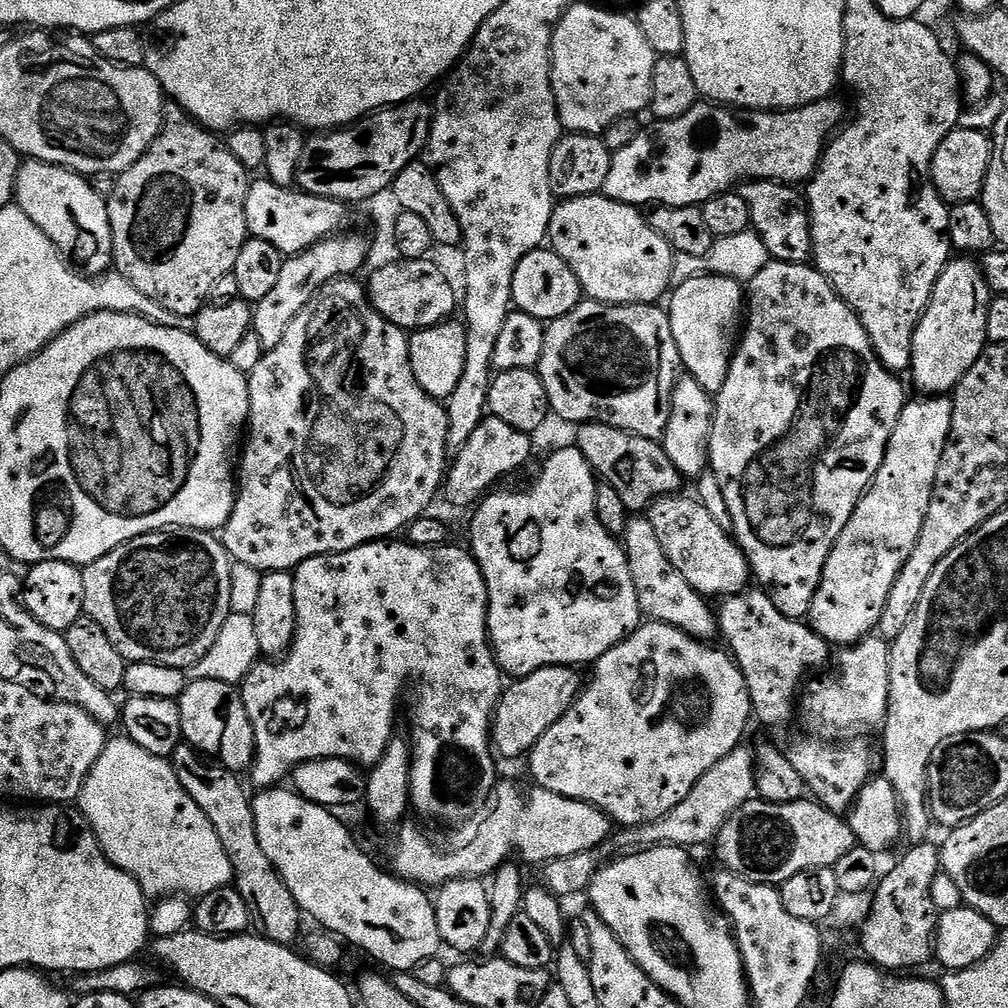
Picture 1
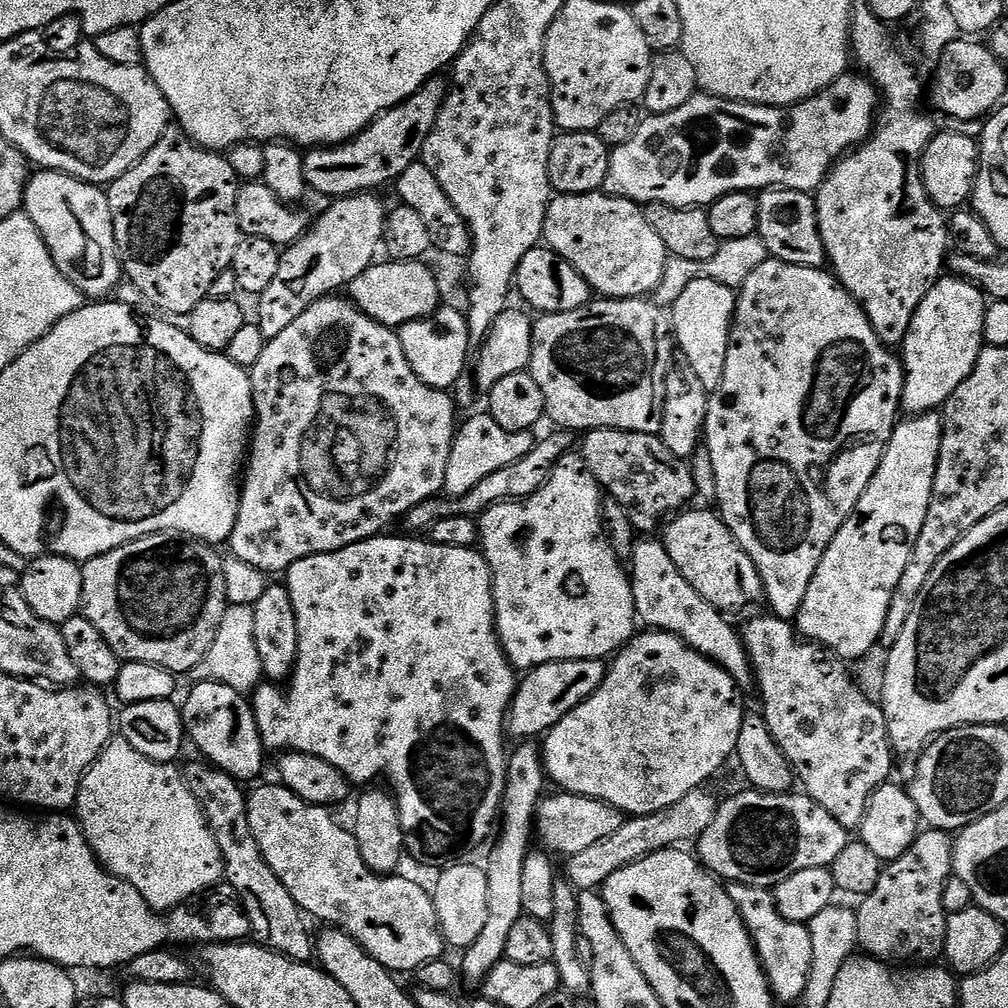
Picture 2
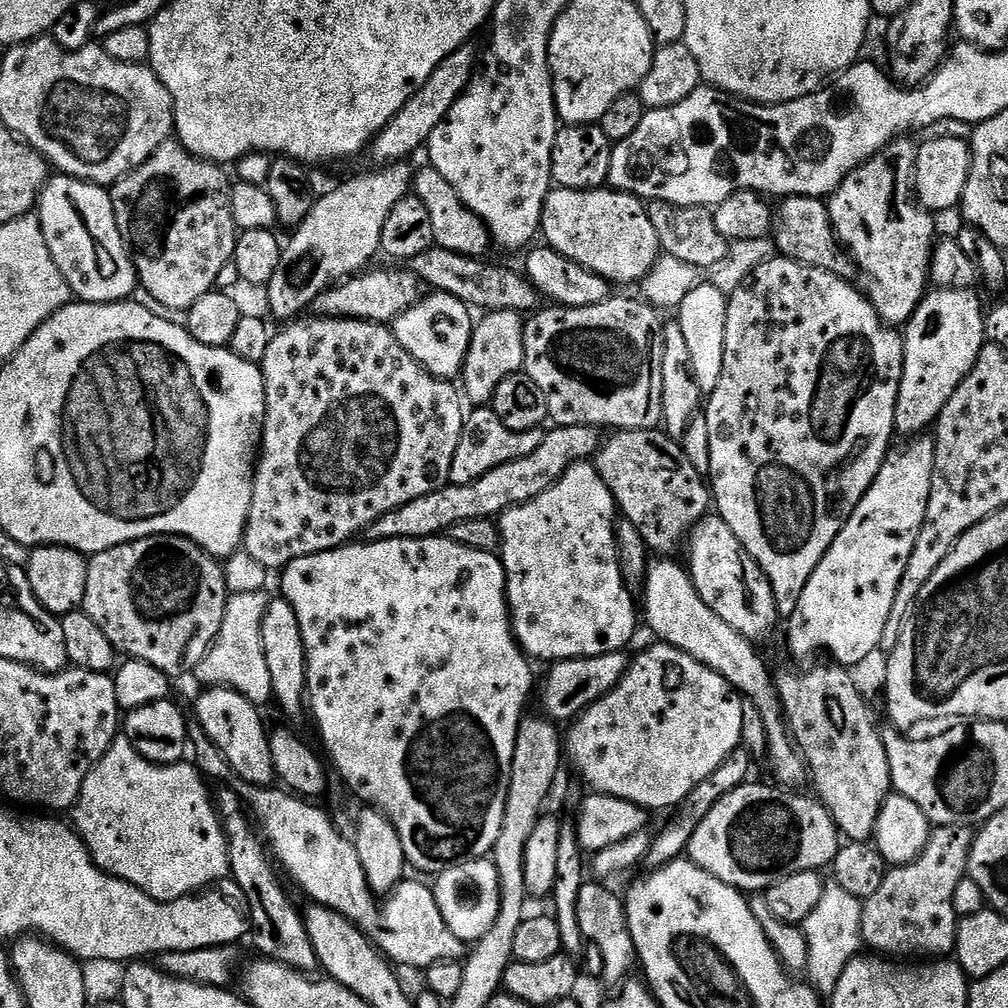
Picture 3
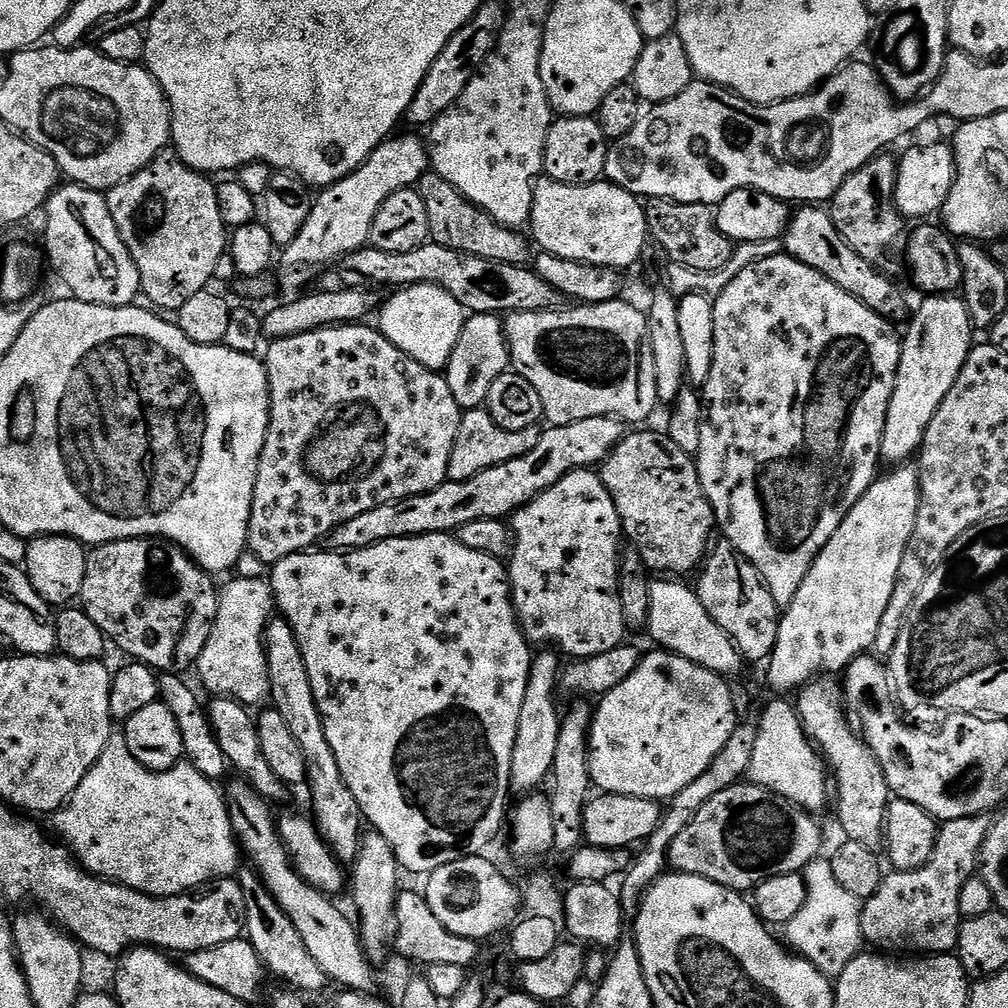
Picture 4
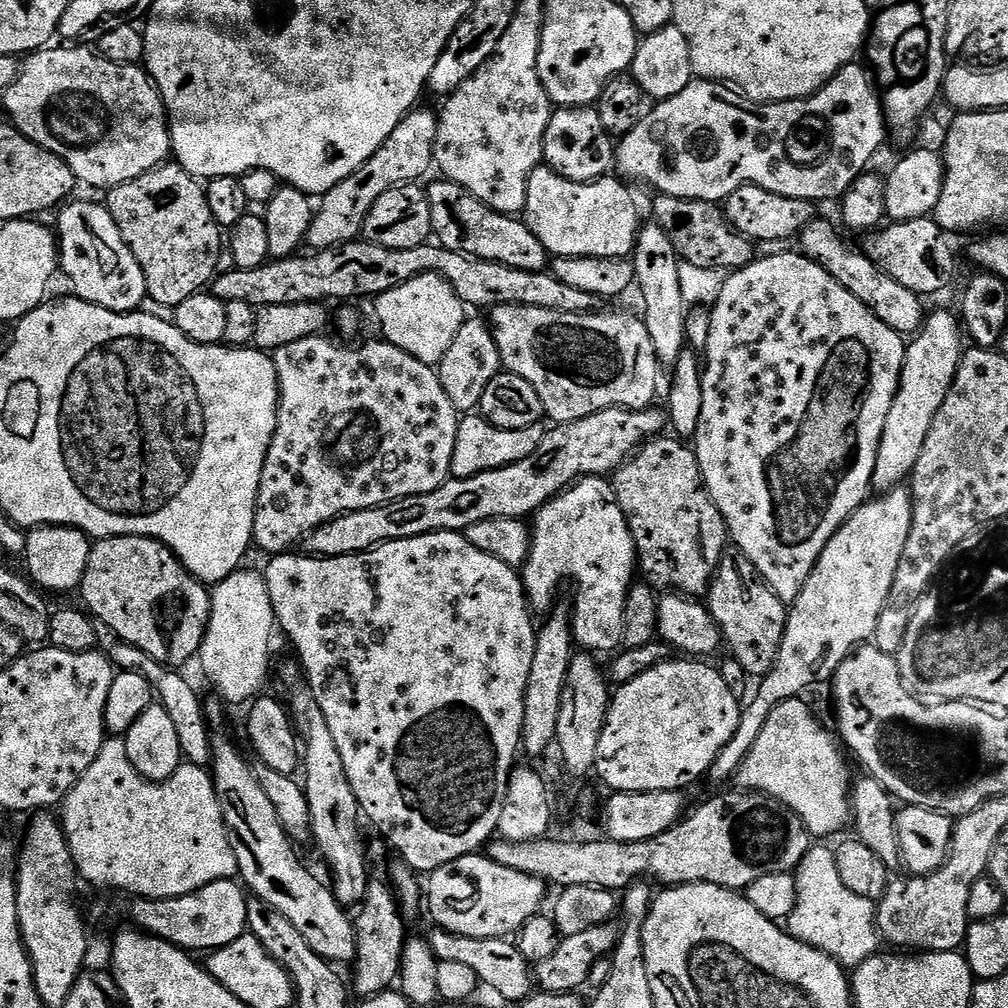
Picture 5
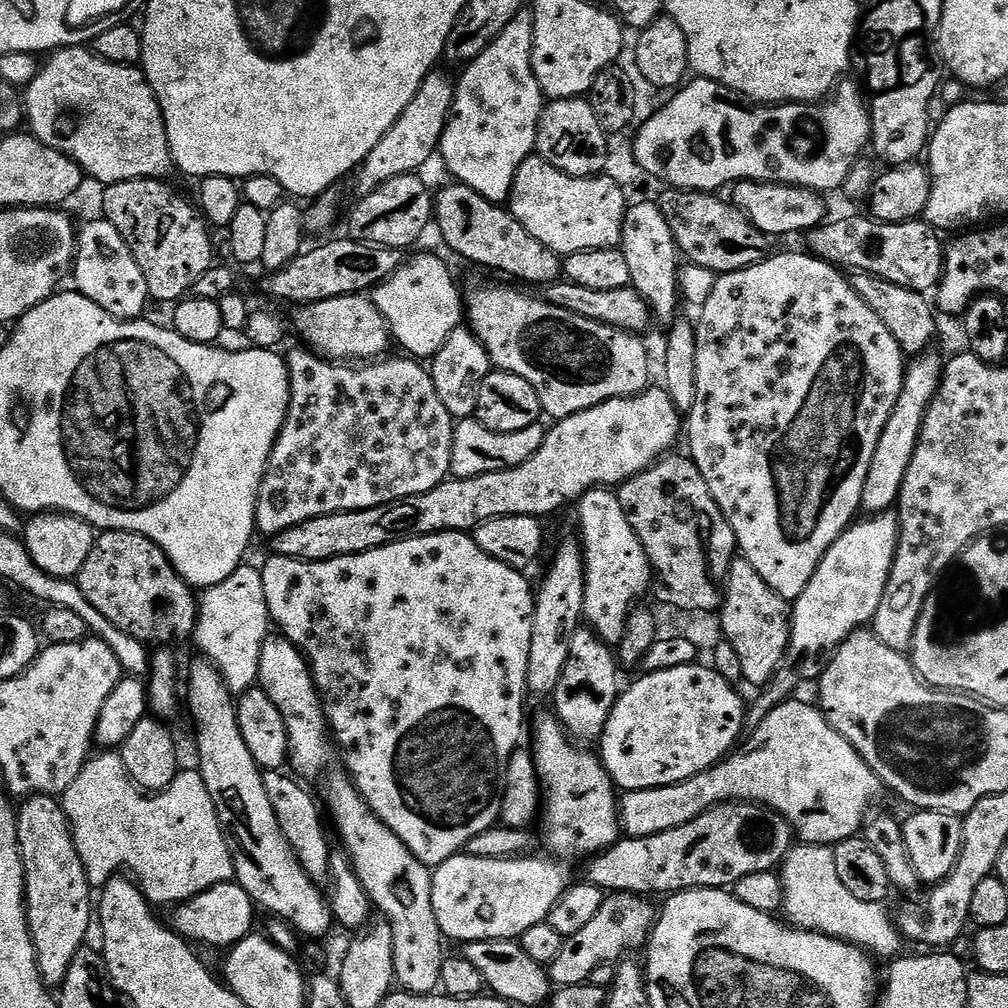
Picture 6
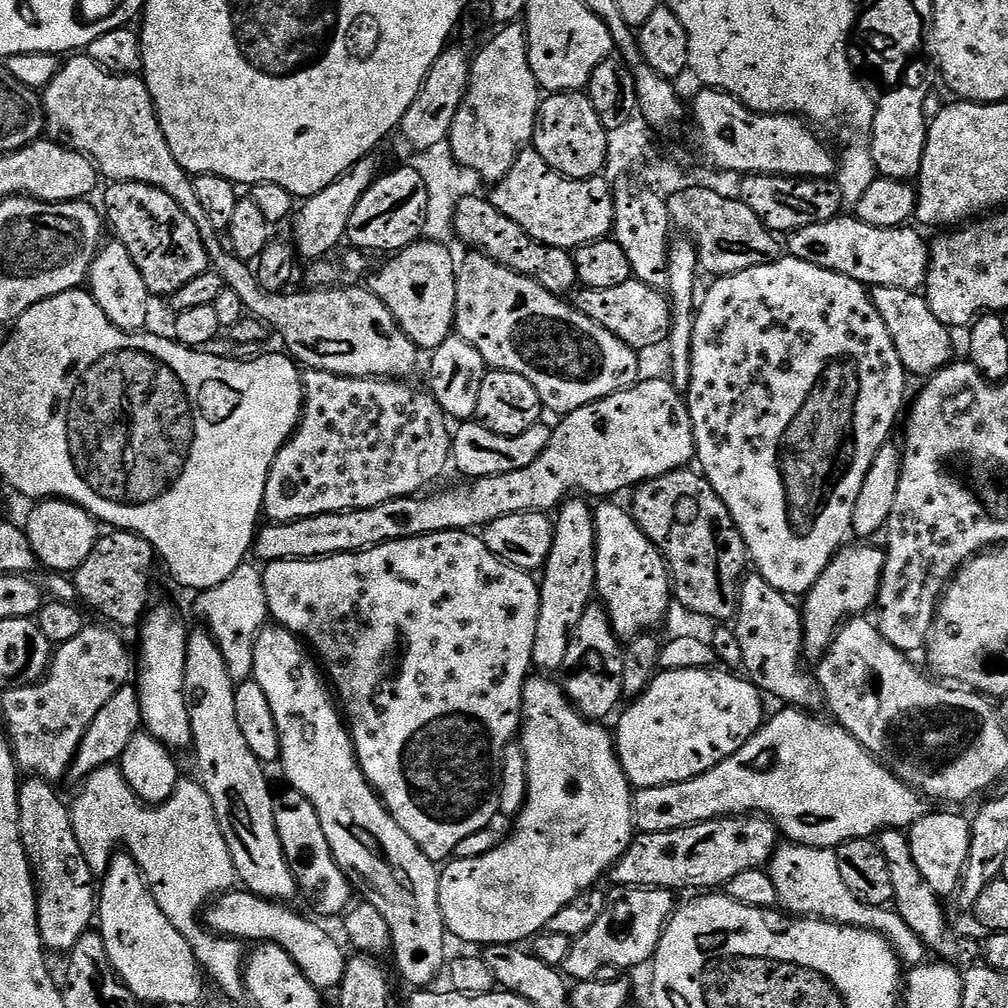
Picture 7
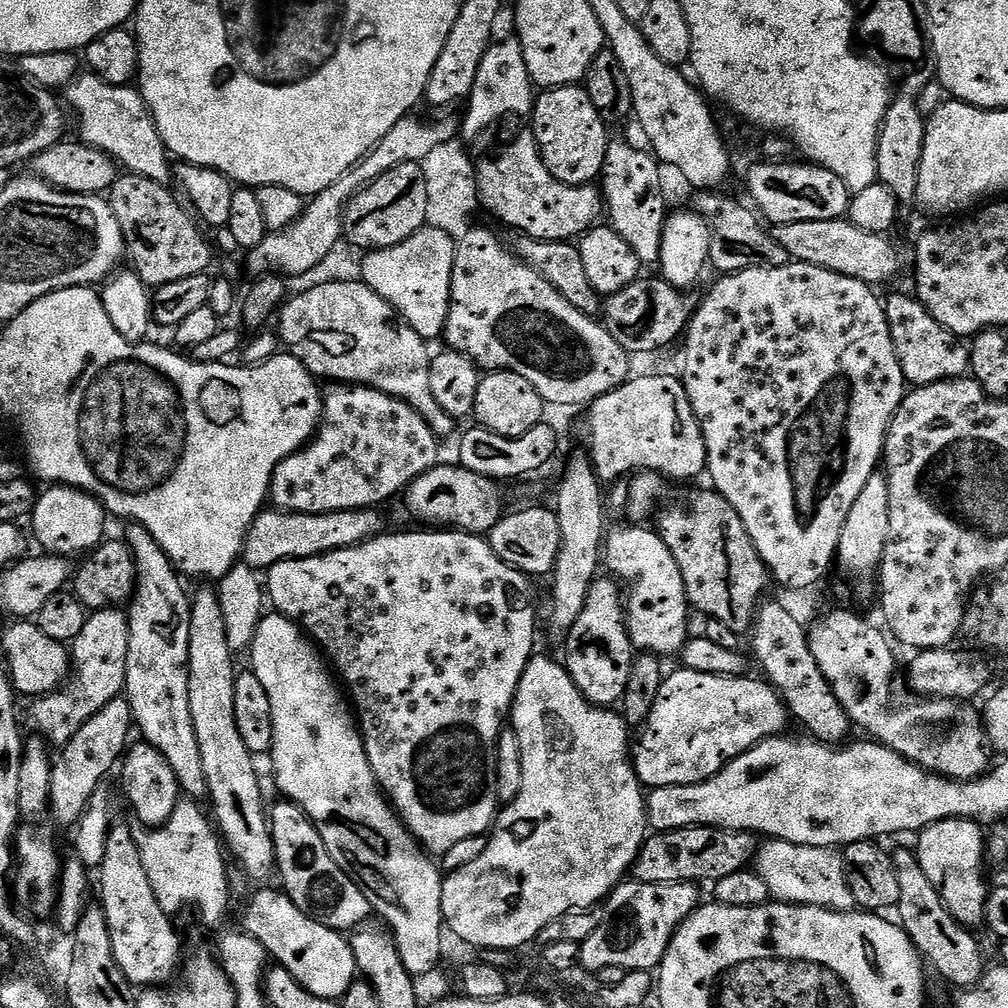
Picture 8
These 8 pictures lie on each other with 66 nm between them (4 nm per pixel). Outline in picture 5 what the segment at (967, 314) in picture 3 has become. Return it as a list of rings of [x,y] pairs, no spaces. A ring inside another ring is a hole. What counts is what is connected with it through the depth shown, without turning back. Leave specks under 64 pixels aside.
[[[929,311],[925,315],[924,325],[920,327],[920,331],[907,341],[900,385],[894,394],[894,402],[890,402],[890,414],[886,414],[886,426],[882,426],[882,438],[878,442],[878,458],[874,462],[872,475],[871,491],[873,493],[893,492],[911,477],[914,466],[918,466],[918,458],[922,455],[922,445],[926,442],[926,434],[930,434],[930,422],[934,422],[934,414],[938,414],[942,402],[946,402],[946,394],[950,394],[950,386],[954,382],[960,365],[962,324],[953,313],[952,316],[948,312]]]

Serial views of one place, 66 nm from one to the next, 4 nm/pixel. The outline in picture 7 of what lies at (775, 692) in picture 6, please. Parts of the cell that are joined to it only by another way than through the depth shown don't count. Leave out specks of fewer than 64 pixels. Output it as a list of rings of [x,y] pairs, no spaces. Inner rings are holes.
[[[860,542],[857,548],[841,547],[833,556],[826,570],[818,578],[814,587],[806,593],[802,604],[804,617],[804,655],[812,662],[819,661],[828,651],[832,639],[841,624],[849,618],[859,617],[873,607],[876,595],[880,592],[880,579],[884,569],[885,549],[871,548],[871,543]],[[808,600],[808,601],[807,601]]]

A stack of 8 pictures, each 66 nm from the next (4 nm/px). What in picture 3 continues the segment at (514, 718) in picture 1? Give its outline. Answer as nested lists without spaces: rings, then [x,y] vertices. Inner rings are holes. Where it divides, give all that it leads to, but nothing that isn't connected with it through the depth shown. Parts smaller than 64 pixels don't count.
[[[627,651],[611,652],[601,656],[579,656],[573,660],[562,660],[551,665],[552,668],[544,676],[544,685],[539,685],[540,704],[543,715],[553,722],[571,721],[579,717],[584,709],[598,702],[610,690],[618,686],[618,682],[628,672],[630,656]]]

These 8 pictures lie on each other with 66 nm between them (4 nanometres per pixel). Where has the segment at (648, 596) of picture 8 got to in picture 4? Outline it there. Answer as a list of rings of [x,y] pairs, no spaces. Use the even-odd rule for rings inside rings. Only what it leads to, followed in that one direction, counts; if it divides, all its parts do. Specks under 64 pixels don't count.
[[[581,470],[566,474],[557,484],[550,486],[550,490],[546,490],[538,498],[531,500],[526,507],[516,511],[511,517],[510,527],[513,541],[512,554],[506,564],[508,583],[512,585],[512,605],[516,607],[516,618],[520,621],[520,628],[529,641],[536,646],[551,646],[563,653],[565,657],[572,656],[568,658],[587,658],[598,654],[606,654],[606,650],[614,650],[619,644],[625,643],[626,629],[622,618],[622,606],[618,598],[618,582],[616,581],[622,551],[620,515],[614,506],[614,498],[610,498],[610,494],[603,482],[600,481],[599,475],[592,470]]]

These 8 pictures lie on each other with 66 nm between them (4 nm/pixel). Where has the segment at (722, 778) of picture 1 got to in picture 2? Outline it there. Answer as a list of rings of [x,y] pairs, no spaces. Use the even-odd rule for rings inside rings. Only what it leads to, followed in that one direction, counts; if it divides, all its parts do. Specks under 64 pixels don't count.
[[[697,790],[686,794],[682,802],[674,802],[674,806],[666,810],[658,810],[645,816],[628,816],[624,825],[614,830],[610,838],[602,838],[602,842],[593,842],[587,850],[567,857],[566,879],[572,883],[577,893],[603,889],[610,874],[618,874],[618,870],[622,870],[627,864],[638,862],[655,852],[683,845],[685,843],[683,840],[699,841],[702,833],[710,826],[710,822],[714,822],[717,811],[718,800],[716,804],[715,798],[708,790]]]

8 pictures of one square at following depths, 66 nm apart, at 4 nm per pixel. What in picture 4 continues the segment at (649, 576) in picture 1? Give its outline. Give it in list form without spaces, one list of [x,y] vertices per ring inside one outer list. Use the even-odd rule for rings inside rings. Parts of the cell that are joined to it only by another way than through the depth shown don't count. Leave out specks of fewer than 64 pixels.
[[[656,578],[652,581],[650,590],[650,618],[646,629],[647,635],[652,635],[653,645],[659,646],[663,651],[673,652],[675,656],[686,658],[703,668],[709,668],[719,676],[732,678],[737,675],[742,657],[734,642],[706,614],[706,606],[696,597],[695,587],[688,588],[676,578]],[[772,698],[758,719],[754,758],[750,758],[747,779],[770,789],[806,812],[820,814],[824,803],[830,800],[830,772],[824,757],[804,732],[804,723],[796,712],[796,705],[788,698]]]

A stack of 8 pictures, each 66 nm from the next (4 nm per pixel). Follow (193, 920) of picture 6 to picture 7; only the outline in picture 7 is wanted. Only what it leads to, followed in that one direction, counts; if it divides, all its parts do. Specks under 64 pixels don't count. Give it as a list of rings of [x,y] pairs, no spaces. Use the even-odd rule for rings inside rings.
[[[247,890],[225,892],[211,901],[206,912],[206,924],[218,936],[230,936],[241,942],[267,942],[282,946],[302,970],[305,978],[321,990],[339,989],[344,978],[348,960],[340,949],[340,944],[324,928],[315,924],[315,919],[307,920],[296,912],[291,912],[284,902],[263,900],[261,896]]]

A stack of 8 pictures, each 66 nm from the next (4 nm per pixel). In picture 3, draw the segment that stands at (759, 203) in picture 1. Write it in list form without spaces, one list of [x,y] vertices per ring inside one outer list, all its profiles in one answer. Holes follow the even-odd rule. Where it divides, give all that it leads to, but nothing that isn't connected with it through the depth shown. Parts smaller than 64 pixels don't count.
[[[785,196],[775,205],[770,239],[783,259],[793,260],[840,276],[846,281],[857,275],[852,257],[844,251],[829,220],[828,205],[819,196]]]

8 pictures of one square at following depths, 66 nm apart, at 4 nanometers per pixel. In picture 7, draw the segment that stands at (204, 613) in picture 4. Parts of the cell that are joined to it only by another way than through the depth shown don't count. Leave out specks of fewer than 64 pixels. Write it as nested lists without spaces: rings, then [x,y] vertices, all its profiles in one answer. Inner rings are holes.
[[[112,530],[109,533],[109,536],[108,533],[101,535],[94,550],[90,550],[90,558],[86,558],[86,562],[76,569],[74,583],[79,599],[85,600],[98,615],[105,616],[108,619],[105,621],[121,629],[135,629],[150,608],[152,567],[158,564],[156,549],[137,532]]]

